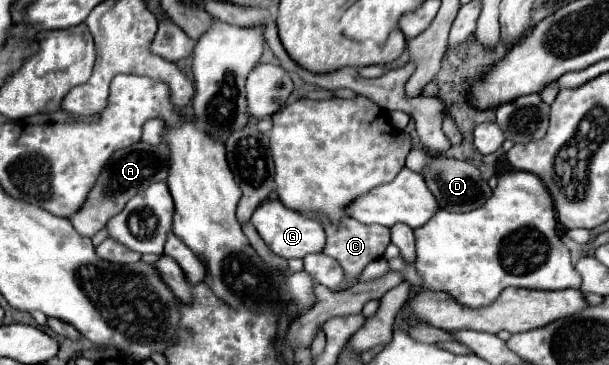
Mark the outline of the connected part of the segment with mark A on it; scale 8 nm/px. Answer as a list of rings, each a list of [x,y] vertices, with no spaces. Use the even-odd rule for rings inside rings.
[[[138,142],[138,144],[132,144],[130,148],[116,150],[112,154],[112,160],[108,160],[108,164],[104,166],[104,172],[100,172],[100,178],[96,180],[92,192],[88,194],[88,200],[84,202],[84,206],[80,206],[80,212],[72,214],[68,220],[72,222],[72,226],[80,236],[92,238],[96,232],[100,232],[108,224],[112,216],[116,216],[124,208],[124,204],[132,196],[146,190],[154,182],[166,180],[168,164],[170,164],[170,152],[166,144],[150,146],[150,144]]]

